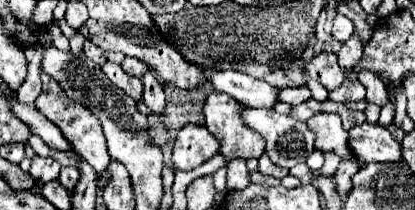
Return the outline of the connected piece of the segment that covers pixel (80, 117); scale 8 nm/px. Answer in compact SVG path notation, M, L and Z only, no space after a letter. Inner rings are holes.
M41 72L41 80L43 80L43 92L35 100L35 108L39 112L43 112L61 130L61 134L67 138L67 142L71 144L71 148L73 148L75 154L79 154L95 172L103 174L107 170L111 158L107 154L107 144L105 144L105 136L103 136L103 130L101 130L99 118L87 106L73 102L63 92L63 88L51 76L47 76L45 72Z

